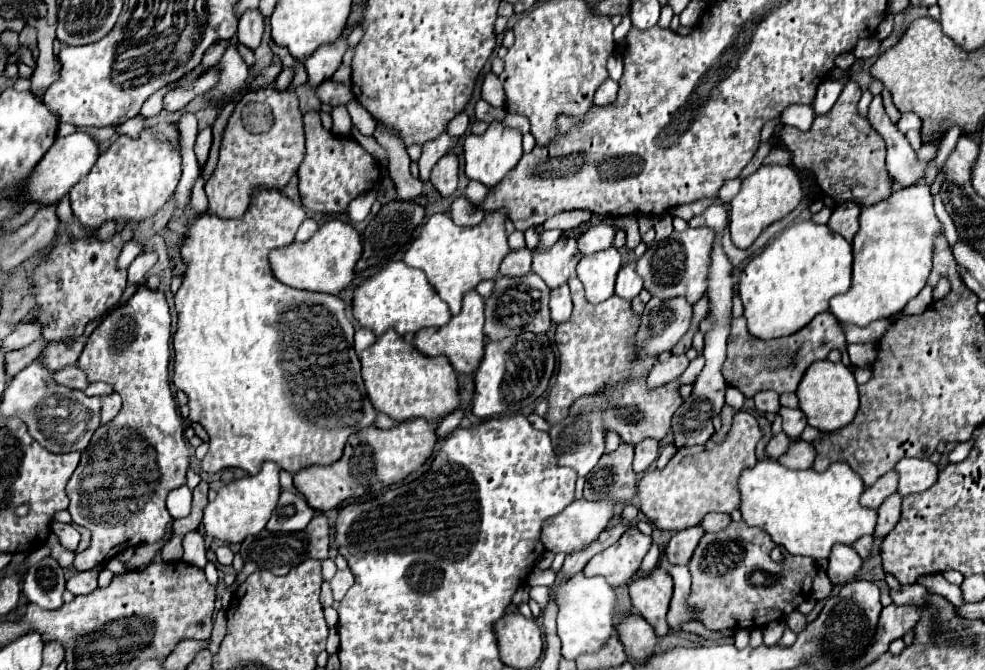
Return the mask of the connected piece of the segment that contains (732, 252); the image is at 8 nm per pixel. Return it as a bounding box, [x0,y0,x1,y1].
[721,227,749,267]

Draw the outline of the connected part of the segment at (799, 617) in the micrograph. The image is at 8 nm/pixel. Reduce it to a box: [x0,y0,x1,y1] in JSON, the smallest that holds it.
[786,610,808,633]

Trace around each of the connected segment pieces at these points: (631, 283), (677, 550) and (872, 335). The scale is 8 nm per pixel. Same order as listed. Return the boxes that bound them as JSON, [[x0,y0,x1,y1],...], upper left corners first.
[[615,261,643,301],[665,525,705,565],[839,319,891,343]]

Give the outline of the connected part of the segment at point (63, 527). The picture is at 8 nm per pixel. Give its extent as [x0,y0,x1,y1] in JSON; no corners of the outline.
[51,523,79,551]

